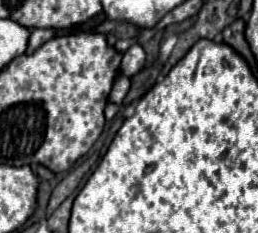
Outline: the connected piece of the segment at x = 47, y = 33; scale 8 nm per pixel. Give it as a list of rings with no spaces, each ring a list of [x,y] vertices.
[[[35,28],[35,30],[31,30],[31,34],[29,34],[29,46],[27,46],[27,54],[31,54],[31,52],[35,52],[41,44],[45,44],[47,40],[51,40],[55,36],[55,30],[43,30],[43,28]]]

